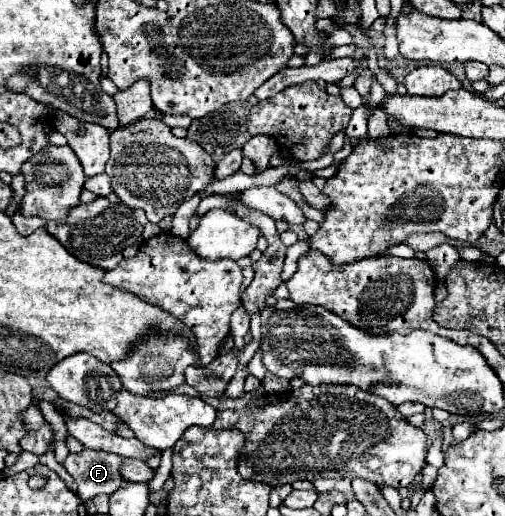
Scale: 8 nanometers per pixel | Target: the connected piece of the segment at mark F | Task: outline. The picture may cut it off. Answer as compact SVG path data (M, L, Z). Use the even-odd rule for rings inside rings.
M83 448L79 454L69 452L65 458L65 470L75 478L81 500L89 500L97 494L113 494L125 486L127 480L119 472L121 464L121 456L91 448Z

